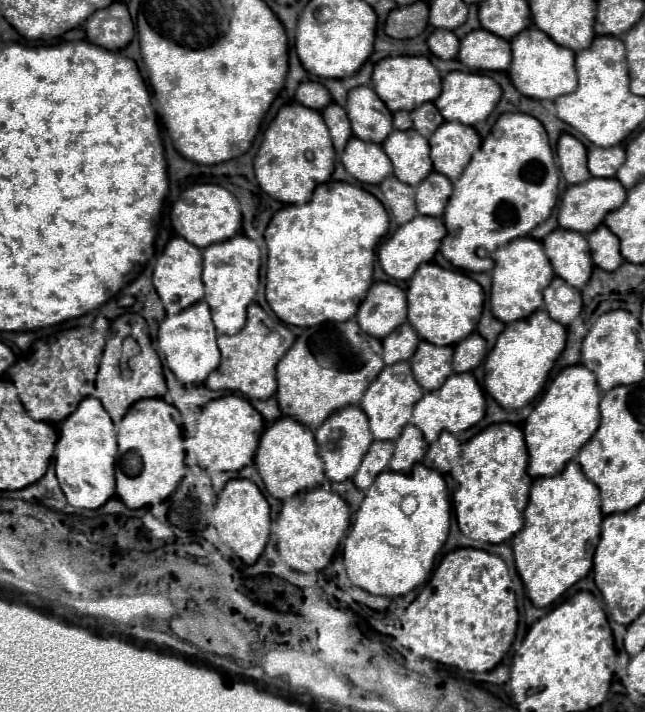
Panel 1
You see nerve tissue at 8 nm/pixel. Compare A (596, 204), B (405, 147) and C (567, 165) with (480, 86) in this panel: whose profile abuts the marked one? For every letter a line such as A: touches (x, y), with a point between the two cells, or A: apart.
A: apart
B: apart
C: apart

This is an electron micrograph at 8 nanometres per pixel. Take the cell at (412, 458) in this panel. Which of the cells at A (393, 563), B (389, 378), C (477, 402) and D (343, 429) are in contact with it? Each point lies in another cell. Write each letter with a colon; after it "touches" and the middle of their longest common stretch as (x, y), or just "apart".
A: touches (405, 472)
B: touches (401, 431)
C: touches (421, 432)
D: apart

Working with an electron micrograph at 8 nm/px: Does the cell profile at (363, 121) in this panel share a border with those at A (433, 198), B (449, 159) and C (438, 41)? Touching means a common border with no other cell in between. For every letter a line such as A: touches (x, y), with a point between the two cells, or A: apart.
A: apart
B: apart
C: apart

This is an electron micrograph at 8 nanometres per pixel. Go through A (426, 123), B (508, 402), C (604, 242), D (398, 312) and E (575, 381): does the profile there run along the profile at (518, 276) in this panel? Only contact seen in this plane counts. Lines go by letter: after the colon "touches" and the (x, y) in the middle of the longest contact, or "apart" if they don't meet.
A: apart
B: touches (526, 316)
C: apart
D: apart
E: apart

